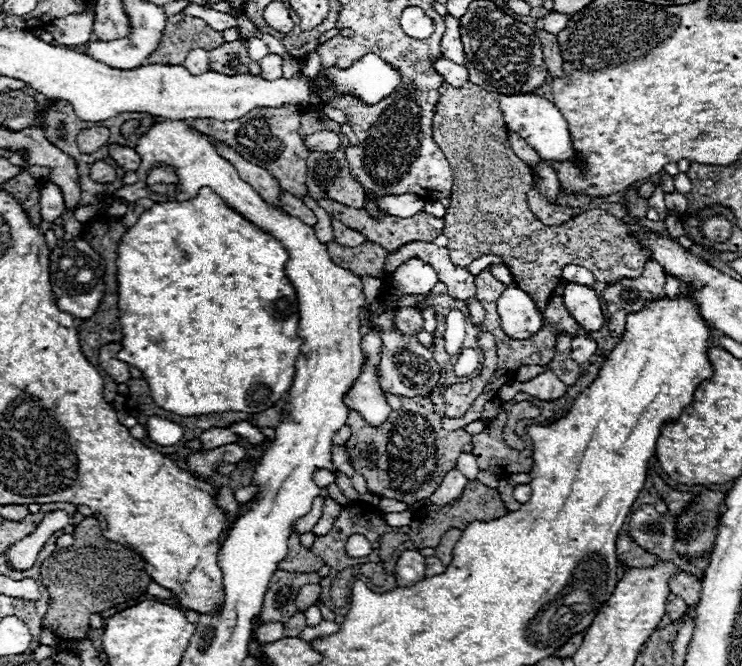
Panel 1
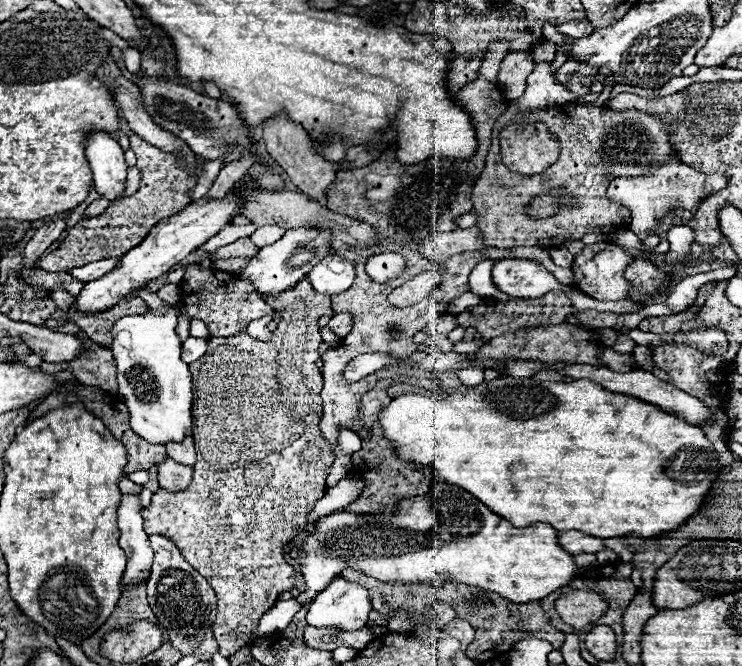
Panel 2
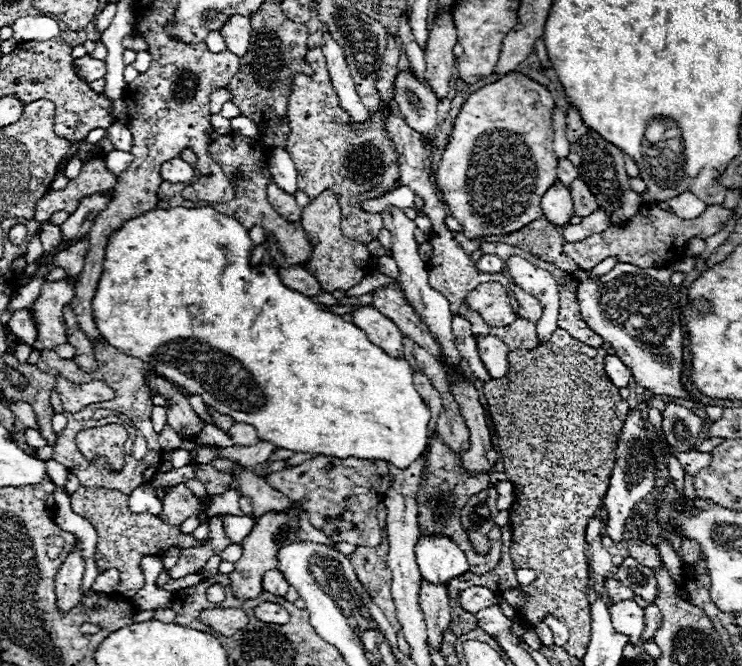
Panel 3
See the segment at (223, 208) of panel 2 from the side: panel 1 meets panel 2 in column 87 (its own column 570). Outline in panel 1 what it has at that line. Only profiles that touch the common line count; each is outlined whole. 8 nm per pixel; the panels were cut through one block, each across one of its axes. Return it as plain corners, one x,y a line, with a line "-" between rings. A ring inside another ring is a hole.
566,284
562,298
568,312
578,320
584,330
596,332
606,324
606,318
600,310
600,300
592,288
582,284

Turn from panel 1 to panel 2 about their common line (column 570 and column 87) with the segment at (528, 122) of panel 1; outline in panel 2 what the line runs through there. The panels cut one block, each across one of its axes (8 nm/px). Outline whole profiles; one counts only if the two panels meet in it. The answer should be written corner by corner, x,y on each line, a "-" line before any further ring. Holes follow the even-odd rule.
94,132
88,138
88,144
86,144
86,158
88,158
90,168
92,168
96,192
102,198
108,198
108,200
122,200
124,198
124,188
126,188
126,170
128,170
128,164
124,162
124,150
120,148
118,140
114,136
110,136
110,134

